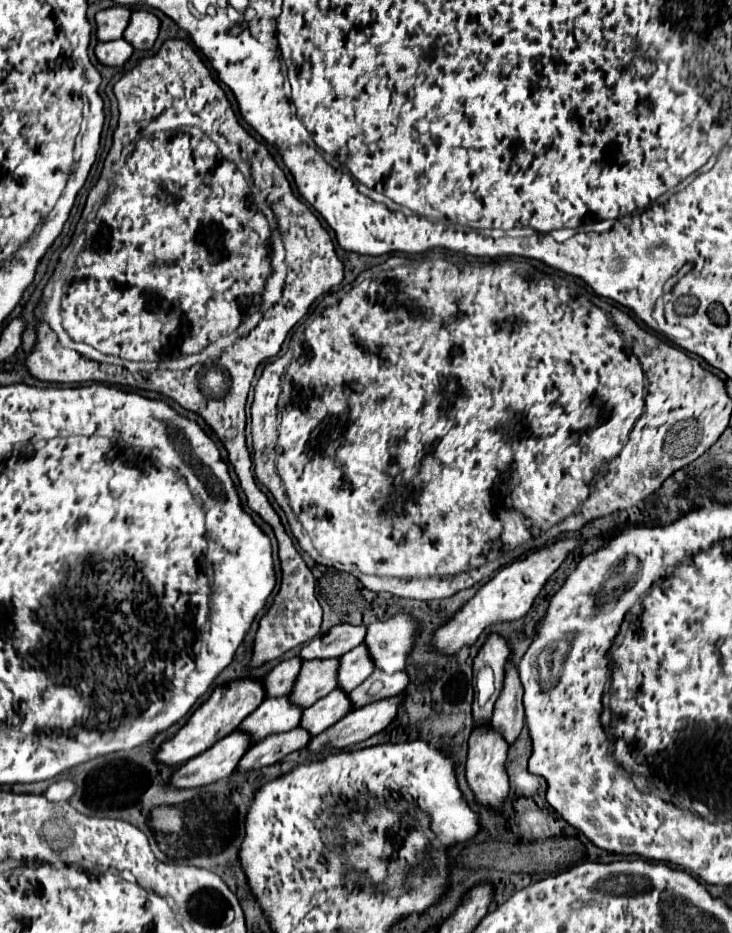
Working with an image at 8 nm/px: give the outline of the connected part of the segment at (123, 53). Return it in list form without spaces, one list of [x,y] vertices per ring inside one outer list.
[[[123,38],[111,42],[99,42],[95,46],[95,56],[105,66],[123,66],[131,54],[133,54],[133,46]]]

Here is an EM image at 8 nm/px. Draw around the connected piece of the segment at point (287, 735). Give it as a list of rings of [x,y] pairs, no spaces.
[[[295,728],[295,730],[283,732],[283,734],[271,734],[265,740],[251,746],[235,770],[241,770],[241,774],[243,774],[245,770],[259,770],[259,768],[277,764],[287,754],[303,748],[309,740],[311,740],[311,736],[303,728]]]

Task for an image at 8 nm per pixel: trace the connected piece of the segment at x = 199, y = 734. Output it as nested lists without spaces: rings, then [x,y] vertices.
[[[239,680],[215,688],[211,698],[199,710],[195,710],[195,714],[187,720],[187,724],[173,738],[165,740],[159,746],[159,750],[155,752],[155,760],[167,766],[181,766],[187,760],[199,756],[221,738],[235,732],[237,726],[243,722],[243,718],[247,718],[249,712],[253,712],[263,702],[263,698],[265,698],[265,690],[263,684],[257,680]]]

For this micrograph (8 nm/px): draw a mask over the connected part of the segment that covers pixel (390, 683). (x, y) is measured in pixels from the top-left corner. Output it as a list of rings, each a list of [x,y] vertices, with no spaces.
[[[375,670],[361,686],[357,686],[353,692],[349,692],[349,700],[353,702],[353,710],[367,706],[377,700],[385,700],[391,696],[397,696],[405,686],[409,678],[405,672],[385,674],[381,670]]]

